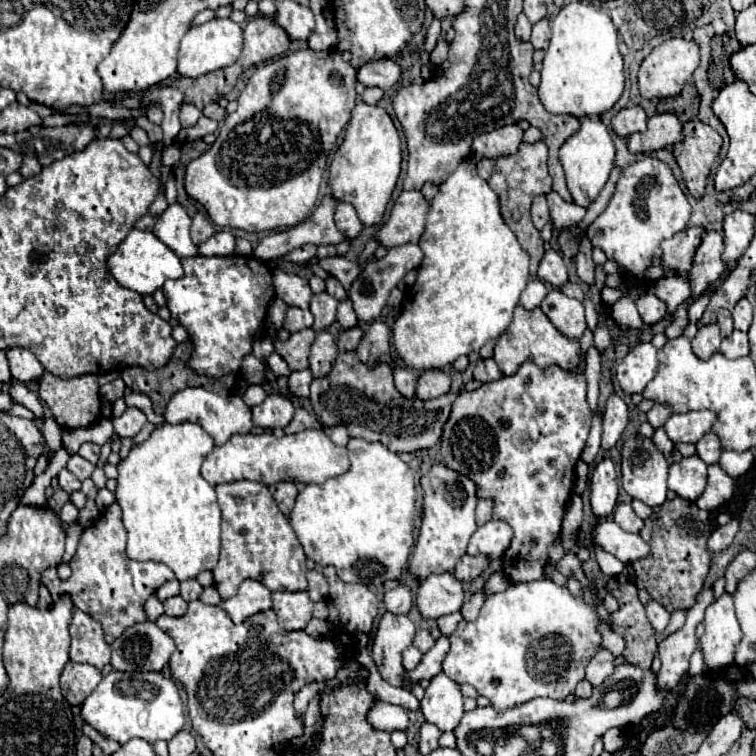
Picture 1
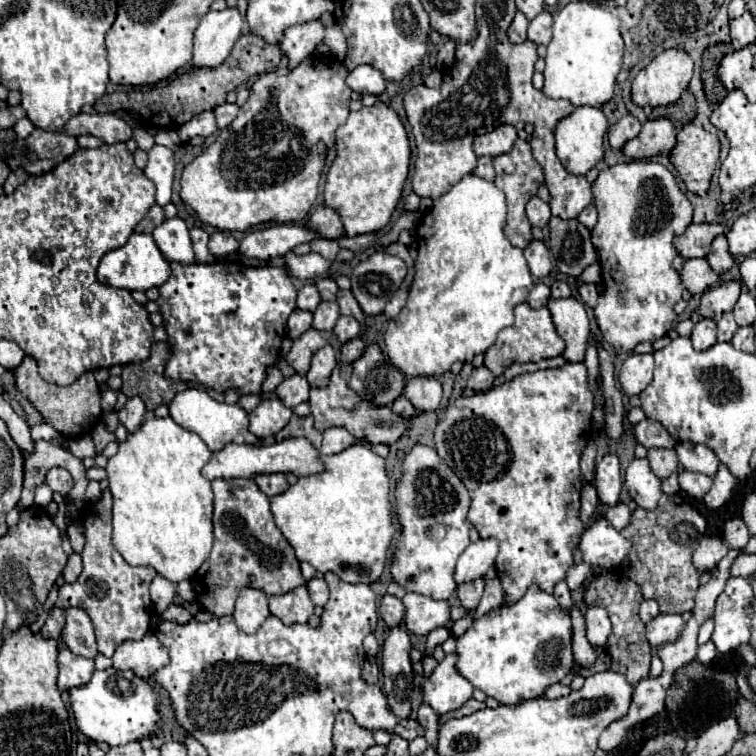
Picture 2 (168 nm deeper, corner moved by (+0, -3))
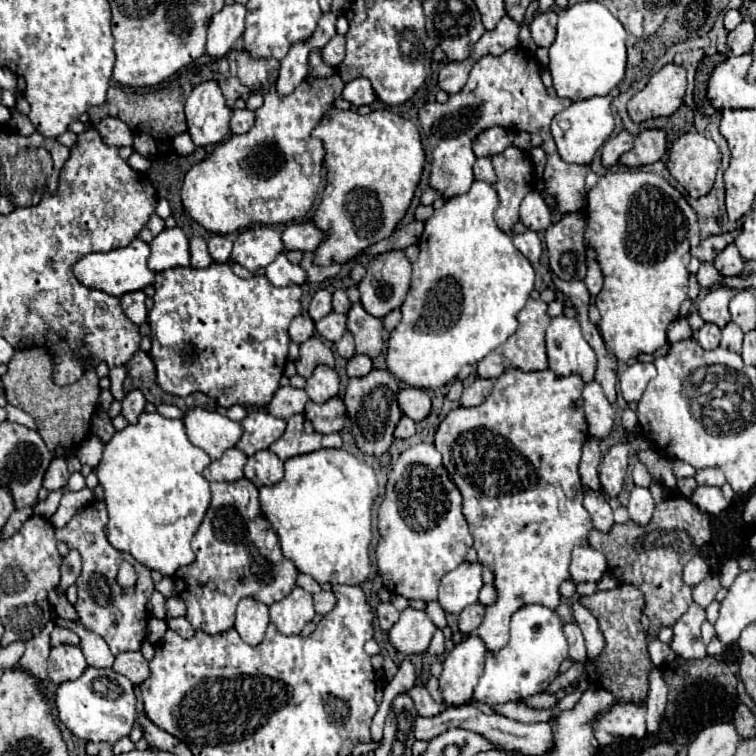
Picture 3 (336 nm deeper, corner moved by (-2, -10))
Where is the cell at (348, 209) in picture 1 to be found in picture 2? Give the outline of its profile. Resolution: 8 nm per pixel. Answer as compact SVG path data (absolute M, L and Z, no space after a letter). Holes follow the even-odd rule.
M318 207L310 219L304 225L306 229L314 231L316 237L324 237L324 239L338 239L344 235L344 227L340 221L340 215L336 215L336 211L328 209L328 207Z

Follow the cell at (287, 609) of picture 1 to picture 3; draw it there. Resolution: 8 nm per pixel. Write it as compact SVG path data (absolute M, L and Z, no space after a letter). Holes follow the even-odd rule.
M294 588L284 600L270 606L270 622L282 634L300 634L302 628L314 618L312 594L302 588Z

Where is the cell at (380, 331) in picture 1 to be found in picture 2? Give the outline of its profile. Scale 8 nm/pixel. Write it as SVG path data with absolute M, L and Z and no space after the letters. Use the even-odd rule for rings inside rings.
M378 345L366 347L364 355L352 363L352 379L348 387L372 405L392 405L404 389L404 375L386 361Z

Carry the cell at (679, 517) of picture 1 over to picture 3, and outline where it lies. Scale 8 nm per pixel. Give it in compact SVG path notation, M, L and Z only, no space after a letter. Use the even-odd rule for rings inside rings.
M666 498L656 506L656 512L650 520L650 524L646 526L638 526L636 522L626 522L626 524L614 524L610 532L600 532L600 530L590 530L588 534L588 542L590 546L600 546L600 550L606 554L608 558L608 566L610 572L622 582L622 584L634 584L642 590L644 600L646 600L646 608L644 614L650 620L650 638L656 638L656 632L660 626L672 626L688 608L692 602L692 588L686 586L686 582L682 582L682 568L686 566L686 562L698 554L700 546L706 544L710 540L712 532L710 532L710 520L706 514L702 514L694 504L688 502L688 498Z

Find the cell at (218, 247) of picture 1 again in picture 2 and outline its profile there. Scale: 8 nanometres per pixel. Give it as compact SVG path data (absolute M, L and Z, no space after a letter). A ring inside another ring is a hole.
M218 231L218 233L214 233L214 235L210 237L208 249L210 249L212 255L222 257L222 255L228 255L228 253L236 251L236 249L238 249L238 243L236 243L236 239L234 239L230 233Z

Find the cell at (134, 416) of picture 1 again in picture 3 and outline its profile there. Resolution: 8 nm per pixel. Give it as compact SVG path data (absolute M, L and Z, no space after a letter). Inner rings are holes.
M132 390L130 394L126 394L126 398L122 400L122 416L134 424L138 422L138 416L144 412L144 406L146 406L146 400L142 396L140 390Z

